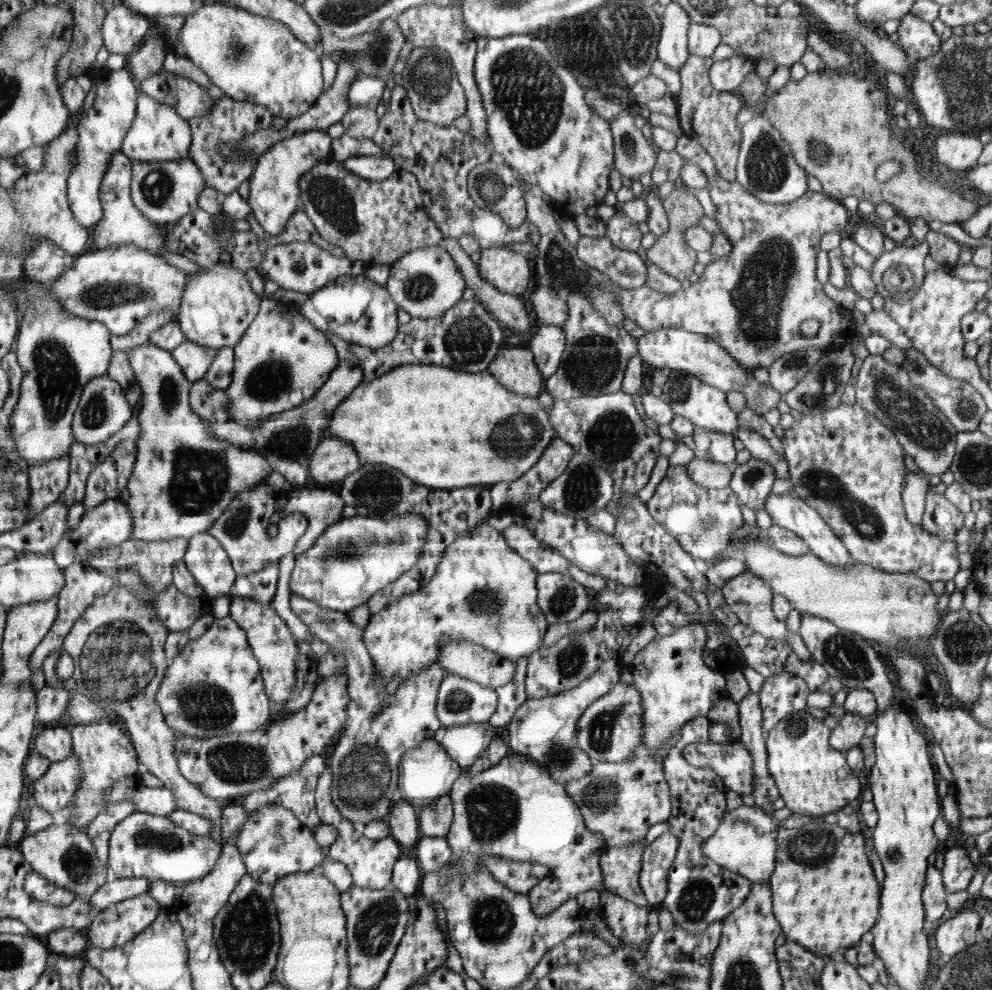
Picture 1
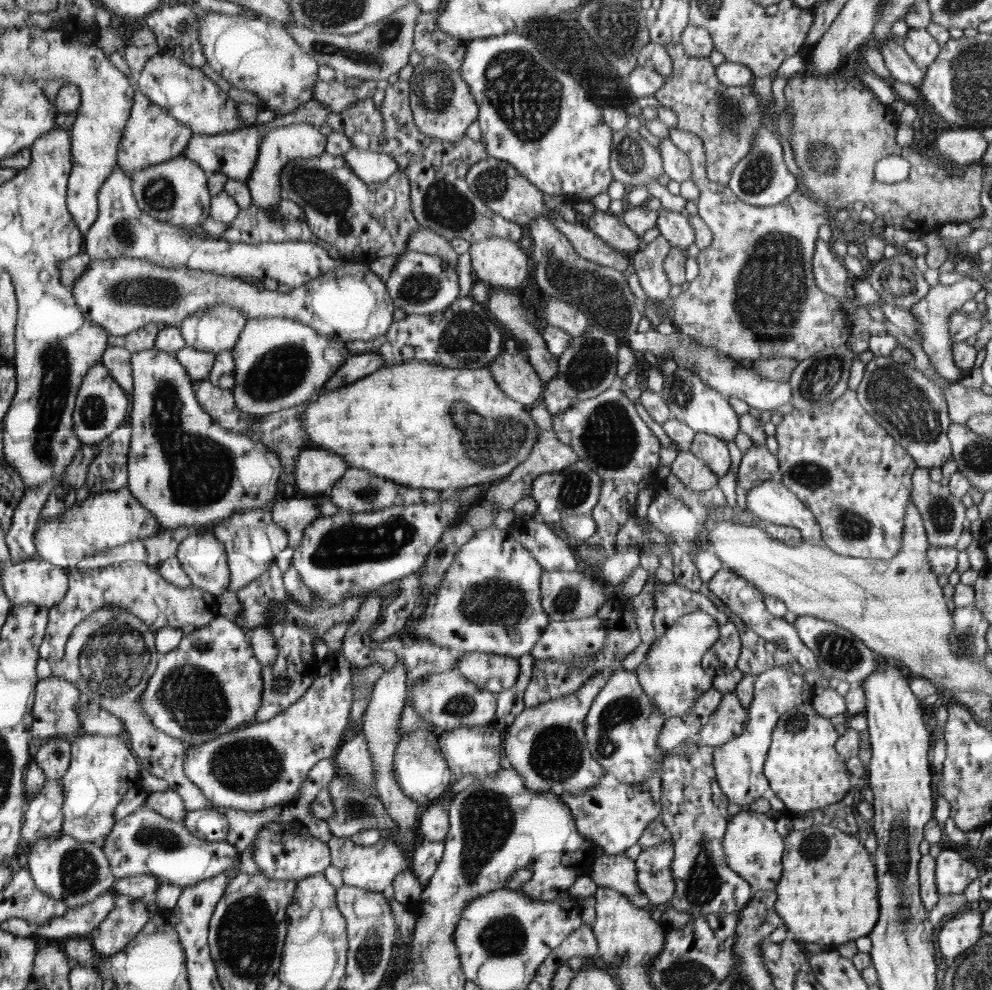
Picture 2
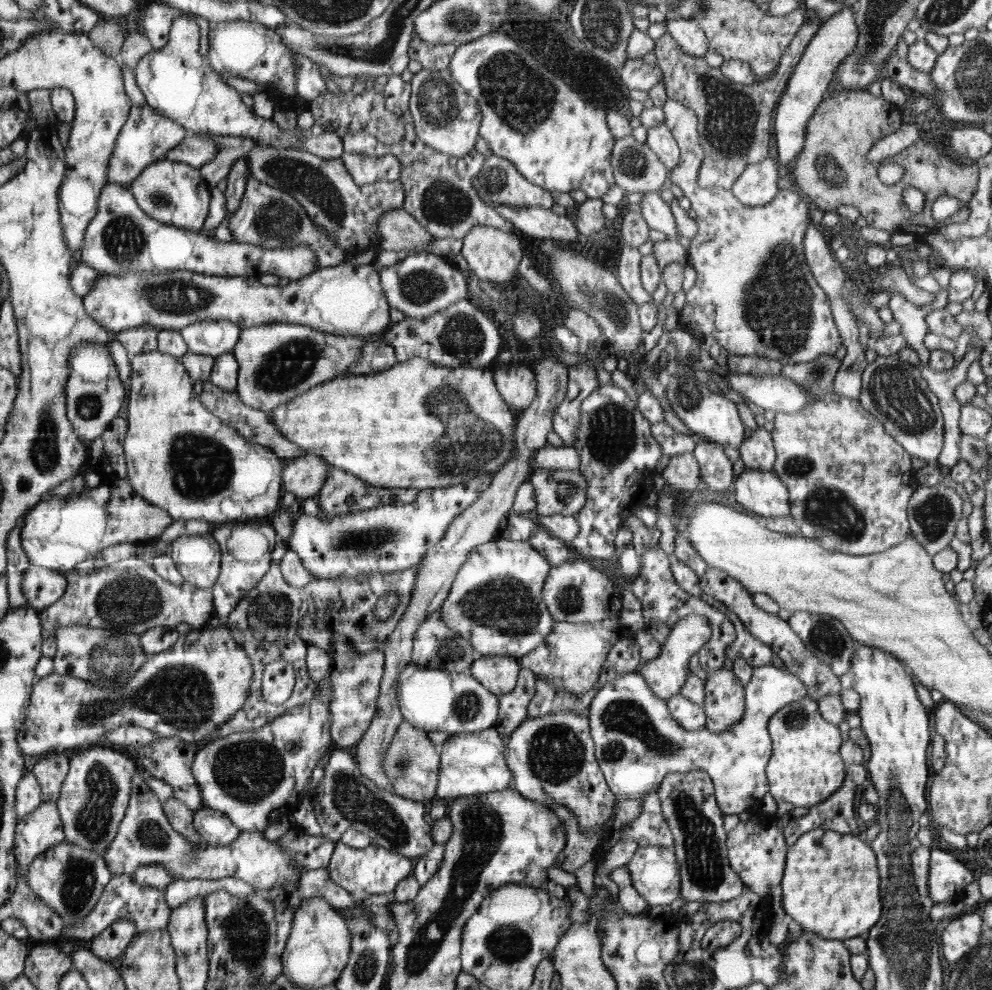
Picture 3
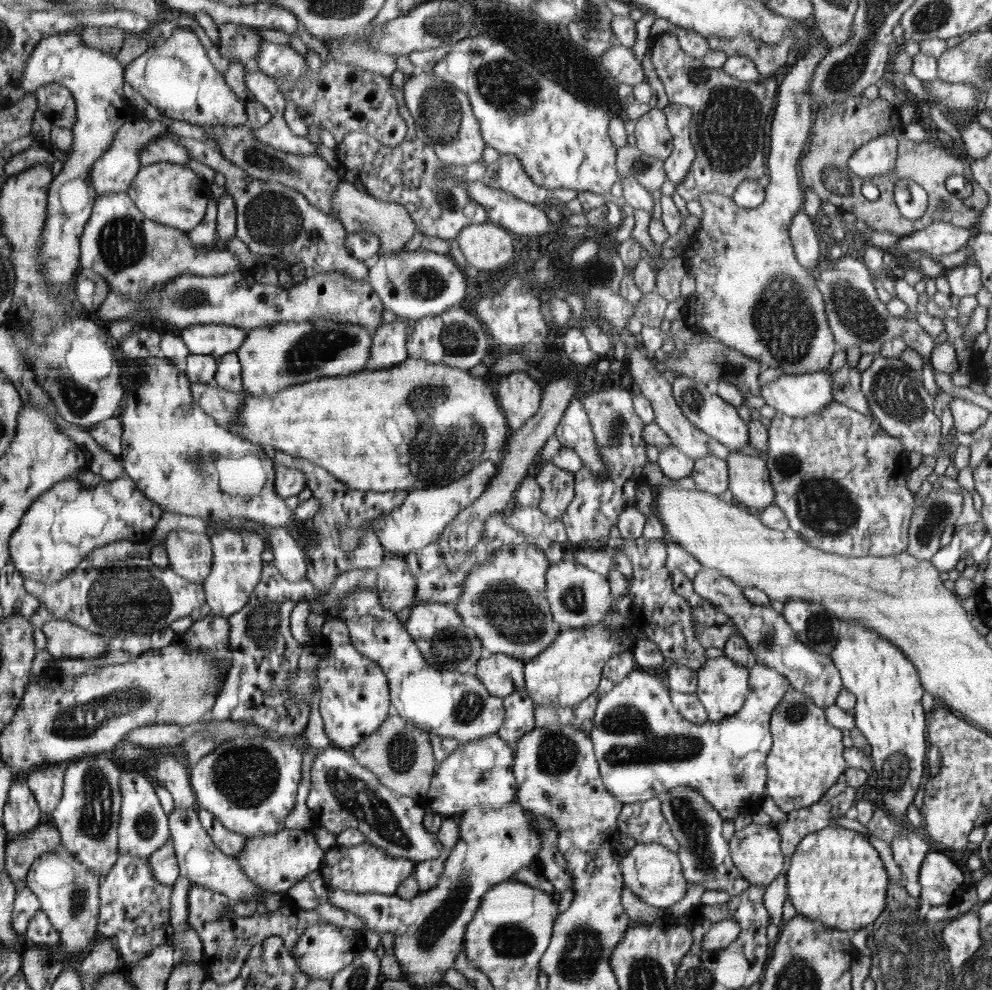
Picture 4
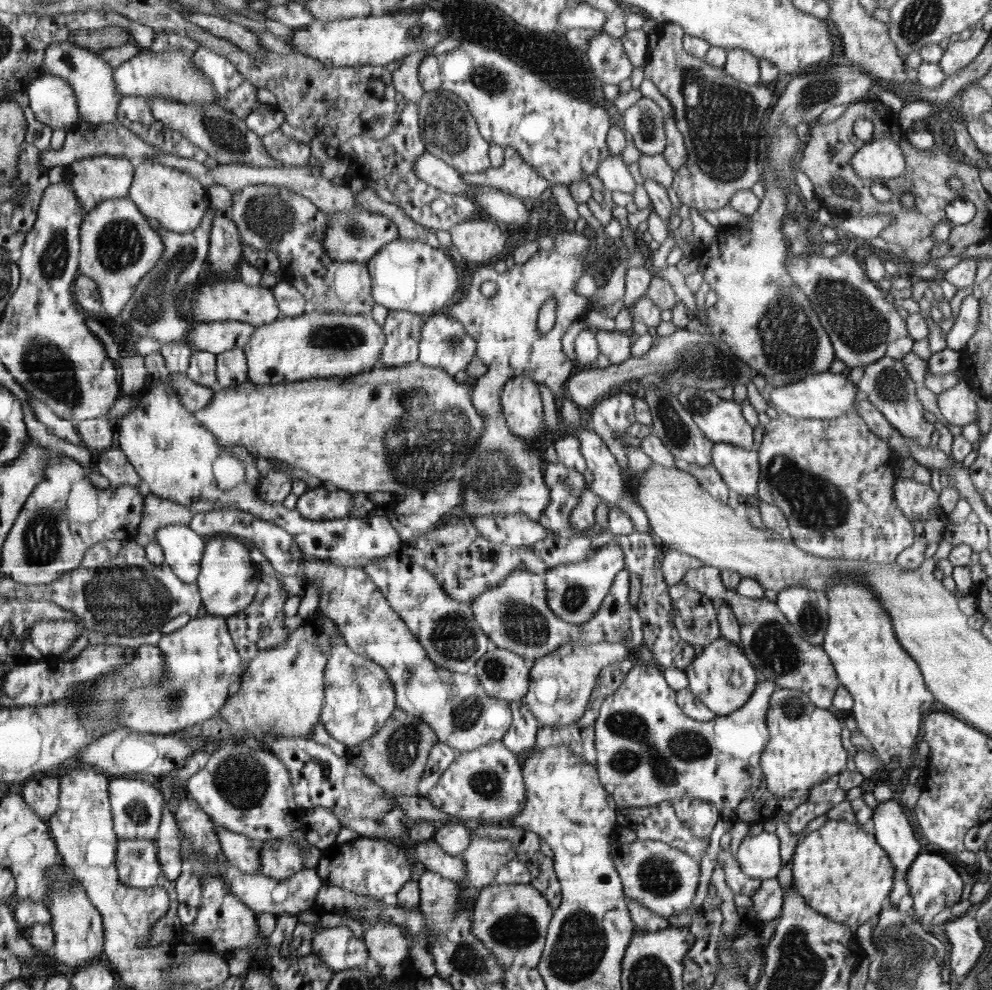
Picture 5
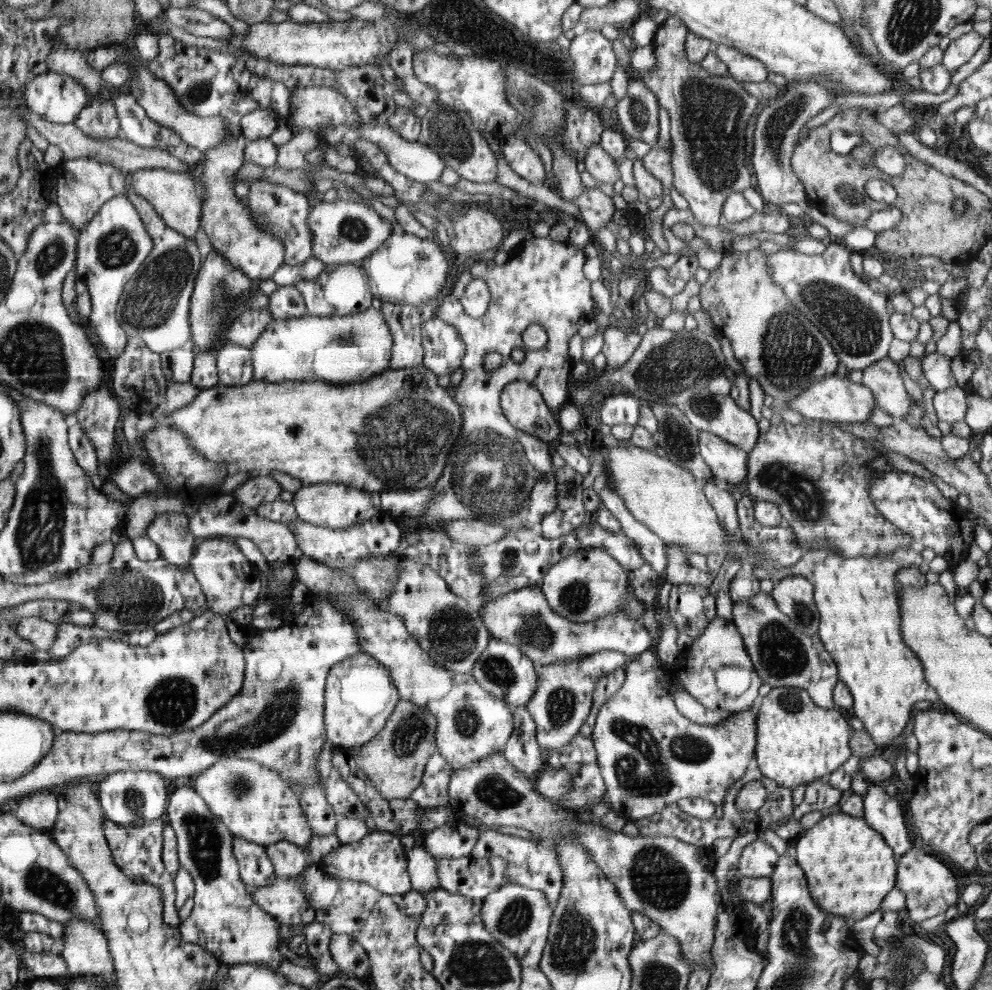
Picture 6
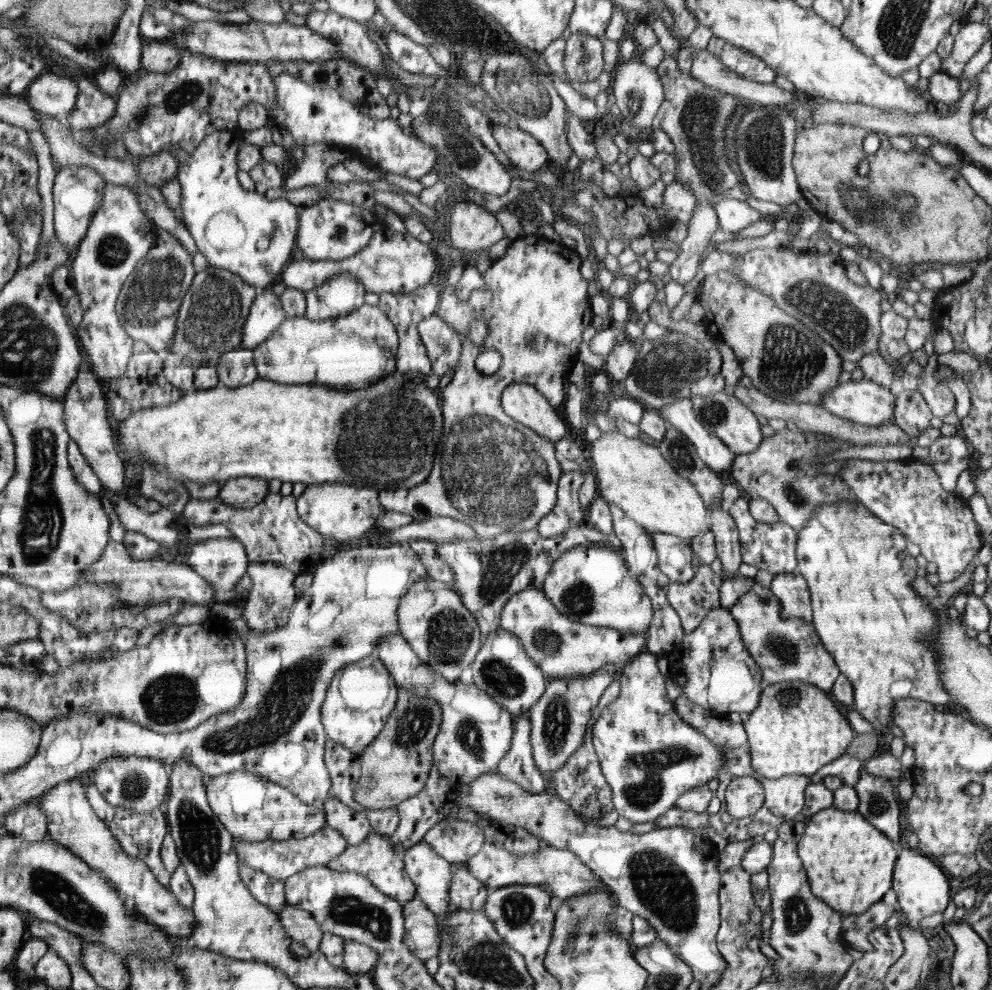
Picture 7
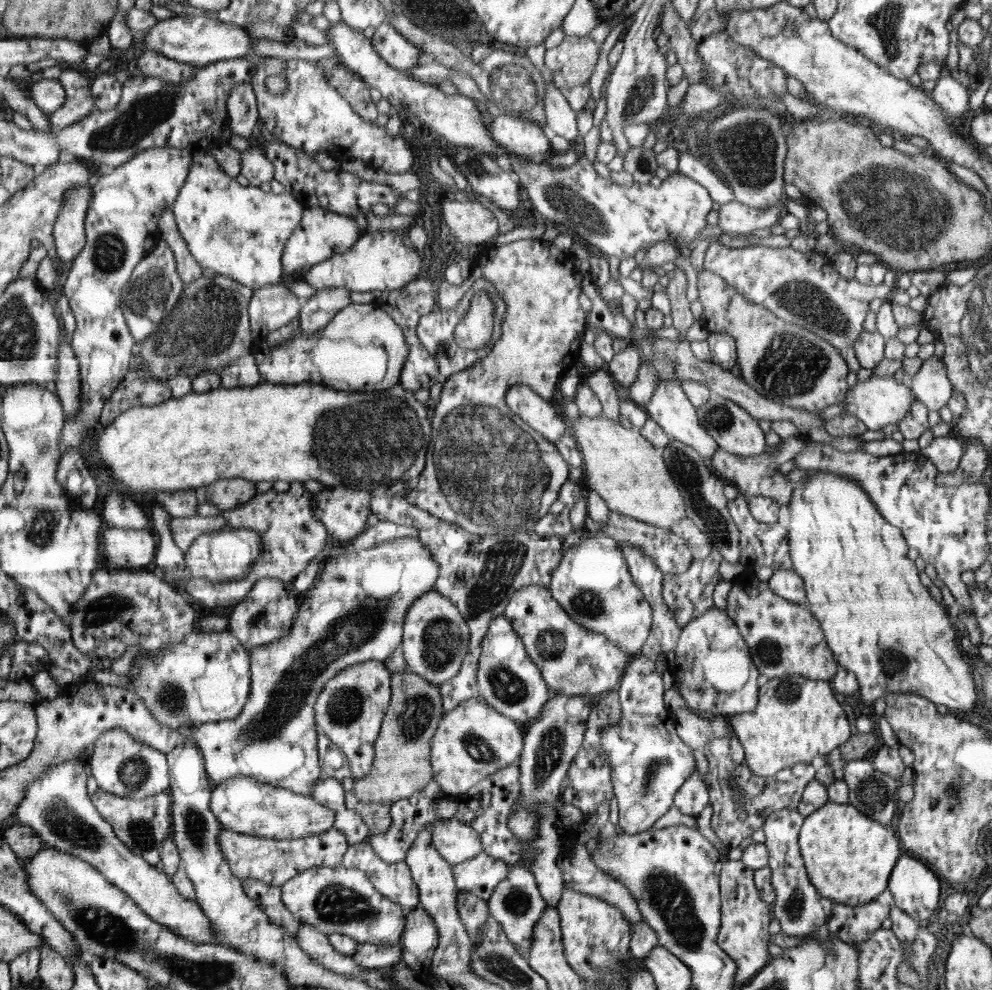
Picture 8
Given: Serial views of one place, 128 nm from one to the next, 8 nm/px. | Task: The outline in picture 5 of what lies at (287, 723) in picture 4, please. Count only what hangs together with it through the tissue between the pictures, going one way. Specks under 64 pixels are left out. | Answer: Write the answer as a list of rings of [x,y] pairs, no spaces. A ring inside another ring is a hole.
[[[264,575],[260,577],[259,588],[255,600],[250,603],[243,611],[236,613],[236,644],[235,647],[240,652],[240,656],[244,660],[243,674],[247,670],[247,664],[258,656],[260,651],[271,649],[278,644],[287,643],[289,632],[282,623],[285,618],[283,611],[286,602],[286,591],[280,587],[279,579]]]

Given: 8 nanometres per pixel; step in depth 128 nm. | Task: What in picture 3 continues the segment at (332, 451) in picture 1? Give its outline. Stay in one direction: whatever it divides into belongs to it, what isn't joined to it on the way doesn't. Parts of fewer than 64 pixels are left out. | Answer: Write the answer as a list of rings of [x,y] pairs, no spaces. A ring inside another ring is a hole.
[[[304,454],[290,460],[282,470],[283,494],[292,493],[302,499],[315,498],[323,488],[328,477],[328,465],[322,457]]]

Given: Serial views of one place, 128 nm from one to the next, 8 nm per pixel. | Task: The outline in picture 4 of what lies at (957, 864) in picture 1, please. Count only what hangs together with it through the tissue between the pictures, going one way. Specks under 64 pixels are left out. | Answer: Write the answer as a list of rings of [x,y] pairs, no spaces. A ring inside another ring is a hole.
[[[934,847],[922,861],[919,870],[921,884],[920,903],[928,902],[931,907],[950,904],[959,900],[964,892],[962,870],[944,855],[943,849]]]

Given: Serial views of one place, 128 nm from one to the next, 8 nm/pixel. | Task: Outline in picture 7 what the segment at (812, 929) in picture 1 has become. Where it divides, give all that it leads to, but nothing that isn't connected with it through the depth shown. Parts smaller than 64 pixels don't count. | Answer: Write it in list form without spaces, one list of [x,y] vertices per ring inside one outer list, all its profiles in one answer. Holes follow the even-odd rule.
[[[832,806],[818,811],[806,820],[805,829],[798,842],[799,857],[814,896],[845,915],[868,912],[872,904],[892,888],[893,870],[898,858],[895,844],[857,811],[845,811]]]

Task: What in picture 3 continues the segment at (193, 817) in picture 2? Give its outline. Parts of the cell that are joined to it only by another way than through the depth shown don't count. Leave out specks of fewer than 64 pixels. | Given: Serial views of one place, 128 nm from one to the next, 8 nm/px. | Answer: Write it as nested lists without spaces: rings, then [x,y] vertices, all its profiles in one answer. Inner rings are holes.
[[[206,806],[195,811],[194,823],[197,831],[203,836],[203,842],[214,847],[228,846],[240,833],[239,828],[220,811]]]

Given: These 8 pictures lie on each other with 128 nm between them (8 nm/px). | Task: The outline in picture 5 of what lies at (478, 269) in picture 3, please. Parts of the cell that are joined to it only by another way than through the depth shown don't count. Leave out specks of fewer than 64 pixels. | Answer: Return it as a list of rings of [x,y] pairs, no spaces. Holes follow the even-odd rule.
[[[472,218],[454,225],[450,230],[453,246],[460,252],[465,261],[480,262],[481,266],[488,266],[494,258],[504,252],[506,236],[498,222]]]

